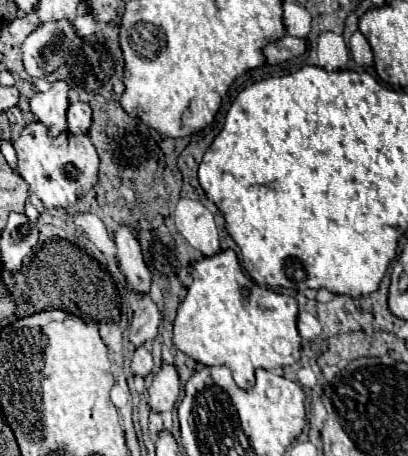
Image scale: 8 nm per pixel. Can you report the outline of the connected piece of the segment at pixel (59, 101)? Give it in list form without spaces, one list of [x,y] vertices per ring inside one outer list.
[[[55,81],[53,87],[45,93],[35,93],[31,97],[31,111],[41,121],[51,135],[61,135],[67,131],[65,113],[69,107],[69,85],[65,81]]]

